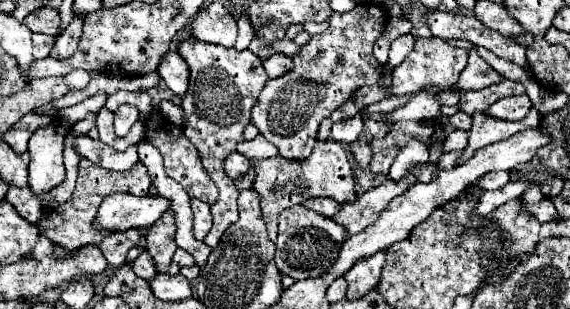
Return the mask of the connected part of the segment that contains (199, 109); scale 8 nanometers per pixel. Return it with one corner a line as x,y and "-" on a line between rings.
187,37
179,45
179,55
187,61
191,69
189,89
183,95
183,103
181,103
183,133
195,145
205,171
219,187
219,199
215,205
211,205
213,227
203,239
209,247
215,247
221,235
225,233
225,229
239,219
237,217
239,191
235,189
235,183
225,175
223,163
227,155
235,151
235,145
243,141
243,131
251,121
251,109
269,77
263,69
263,61
257,59
257,55
253,55
249,49
235,51
235,49
225,49
221,45
201,43
195,37
191,39

